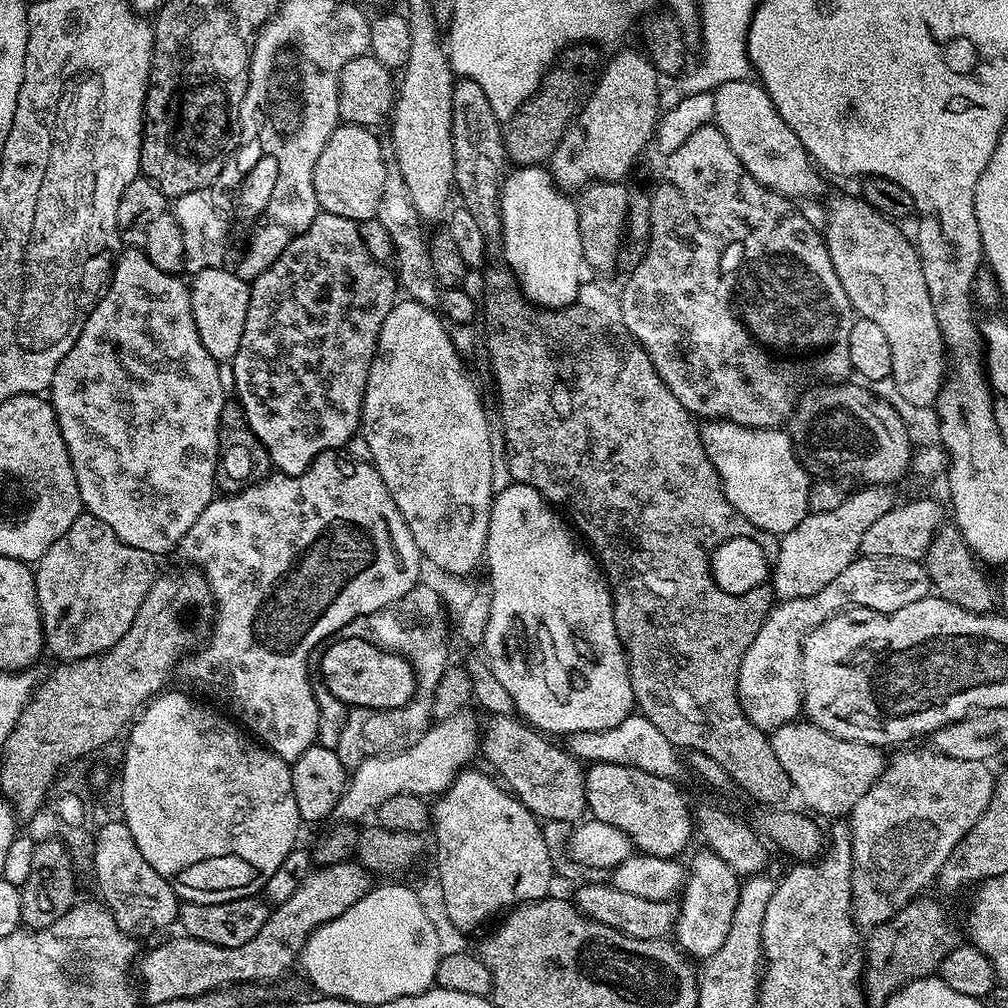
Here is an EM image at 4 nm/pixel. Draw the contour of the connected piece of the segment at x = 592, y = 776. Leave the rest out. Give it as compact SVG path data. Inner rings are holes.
M588 764L584 781L588 812L628 835L643 855L673 859L694 836L694 812L673 781L617 764Z

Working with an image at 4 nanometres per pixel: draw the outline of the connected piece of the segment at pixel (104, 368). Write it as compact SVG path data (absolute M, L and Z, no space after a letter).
M124 250L116 257L112 270L112 279L108 282L100 301L93 306L92 312L82 326L82 334L78 334L78 342L58 362L58 370L52 379L50 403L58 418L58 426L62 430L62 438L66 442L66 450L72 459L74 474L78 478L81 505L94 518L102 518L126 546L138 546L138 550L146 550L150 555L160 558L163 552L179 549L180 540L188 533L190 526L198 522L202 510L210 506L210 502L218 492L218 465L220 447L218 446L218 426L222 406L226 402L224 384L220 381L221 365L210 356L209 350L202 344L191 310L191 294L189 285L180 281L179 275L158 270L154 262L140 250Z

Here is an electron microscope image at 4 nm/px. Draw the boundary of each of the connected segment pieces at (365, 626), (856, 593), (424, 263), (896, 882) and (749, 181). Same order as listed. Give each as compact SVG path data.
M410 591L382 610L372 611L368 615L359 615L358 618L352 619L342 628L339 635L343 640L359 638L364 642L370 642L371 645L398 652L407 657L416 672L417 687L413 697L419 700L422 710L432 710L434 695L442 680L442 674L450 667L449 641L446 632L441 636L436 636L436 632L432 632L432 620L424 620L424 612L420 612L420 608L412 604Z
M861 554L850 562L850 566L846 566L846 570L842 570L816 594L796 597L793 600L780 600L764 617L764 625L758 630L754 642L750 642L750 650L746 650L746 658L742 658L742 666L738 670L738 698L746 718L750 718L754 726L770 734L783 724L793 723L801 715L804 702L804 689L801 684L804 670L802 641L822 622L834 618L848 608L869 608L875 612L887 613L902 610L902 606L910 606L910 602L922 602L922 598L933 595L933 592L932 578L921 561Z
M396 168L389 169L386 183L382 188L381 201L375 219L389 231L391 241L395 246L396 277L405 295L422 305L434 308L439 305L439 289L434 268L431 265L427 235L424 236L423 221L414 206L412 193Z
M908 746L903 750L897 751L900 753L893 760L891 757L885 763L884 773L878 778L878 782L874 782L874 786L870 786L870 790L866 790L866 794L862 794L862 799L858 801L858 806L854 806L854 810L846 820L848 829L852 832L852 919L864 930L876 929L879 924L894 918L894 914L901 912L907 904L911 904L913 900L921 895L922 892L920 891L931 880L933 883L939 877L942 866L946 862L946 858L950 858L954 846L958 846L958 842L962 842L962 838L971 830L974 822L978 822L982 810L986 810L986 806L990 802L994 772L988 769L991 767L985 761L966 762L962 758L950 758L946 754L936 751L931 746L925 746L925 748L912 747L916 746Z
M707 126L695 130L694 134L692 134L690 138L687 138L686 142L682 143L682 146L678 147L678 150L665 155L662 162L664 162L664 169L661 170L660 181L657 182L656 189L652 192L652 209L648 212L649 218L652 219L652 237L648 240L648 249L645 250L644 257L637 262L636 269L633 270L628 281L624 284L624 289L619 289L618 292L620 305L622 306L622 322L626 326L626 330L630 330L632 337L635 338L635 340L637 340L646 350L650 362L654 362L654 366L658 370L660 377L666 382L670 394L674 394L674 398L678 398L678 402L682 402L684 409L687 410L687 412L692 413L693 417L707 418L708 420L729 420L738 426L746 426L747 428L780 428L781 426L787 425L792 419L792 413L796 411L796 406L799 403L802 392L801 389L797 389L798 384L796 381L783 380L783 378L780 377L779 370L772 365L772 352L768 349L768 344L772 348L780 348L780 352L784 355L784 360L788 364L808 364L812 360L812 374L817 379L815 381L844 382L853 375L852 363L850 362L850 326L854 319L852 303L850 302L850 298L846 298L846 290L842 290L842 282L838 282L838 274L830 262L830 254L828 253L828 247L824 245L824 237L818 231L818 228L815 228L815 226L795 208L797 205L793 203L791 199L788 199L785 196L780 196L773 189L766 187L766 185L759 184L758 181L756 181L750 173L743 168L742 162L735 157L733 150L730 150L729 142L715 126Z

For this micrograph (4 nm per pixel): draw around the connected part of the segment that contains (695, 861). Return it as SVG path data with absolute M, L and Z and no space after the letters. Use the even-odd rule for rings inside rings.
M699 851L693 854L692 865L689 863L686 868L687 880L682 891L684 901L678 904L674 940L685 956L696 962L705 962L726 942L735 907L738 906L742 880L718 854Z

